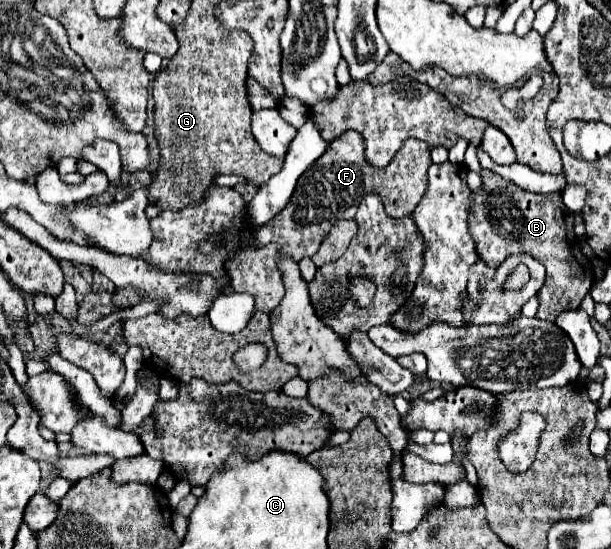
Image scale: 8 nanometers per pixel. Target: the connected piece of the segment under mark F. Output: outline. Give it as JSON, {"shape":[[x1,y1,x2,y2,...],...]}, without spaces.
{"shape":[[345,131,331,141,329,149,301,175,297,189,287,207,255,233,255,249,241,251,229,259,227,271,235,293,249,293,255,299,255,311,271,313,283,299,285,289,277,271,277,257,291,255,295,261,311,257,329,229,339,219,353,219,365,195,377,193,385,211,393,219,411,215,427,189,427,169,431,165,431,147,421,139,405,139,387,167,373,167,365,159,365,139,357,131]]}

